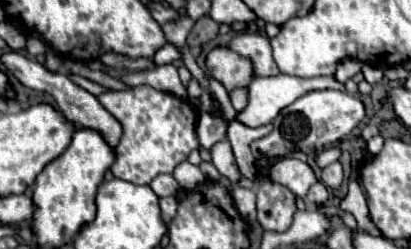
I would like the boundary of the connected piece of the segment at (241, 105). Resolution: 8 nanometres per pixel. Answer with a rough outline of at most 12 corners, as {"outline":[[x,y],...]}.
{"outline":[[233,88],[229,92],[233,108],[245,110],[249,102],[249,88]]}

